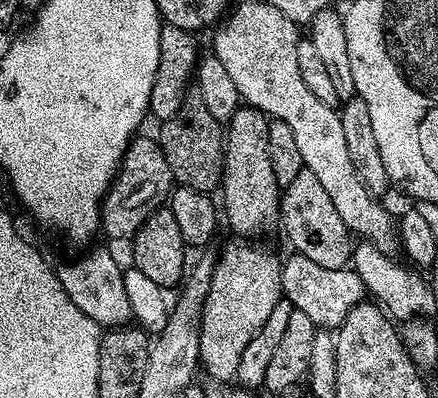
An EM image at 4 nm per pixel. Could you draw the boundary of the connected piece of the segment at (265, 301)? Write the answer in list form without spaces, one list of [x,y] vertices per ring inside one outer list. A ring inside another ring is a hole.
[[[235,238],[217,256],[199,319],[199,363],[204,373],[207,371],[219,380],[215,382],[227,382],[234,377],[245,346],[249,346],[253,334],[265,326],[273,306],[284,299],[282,273],[280,257],[247,238]]]

